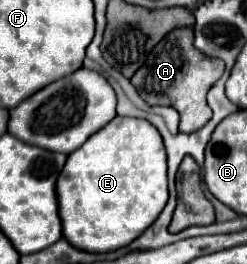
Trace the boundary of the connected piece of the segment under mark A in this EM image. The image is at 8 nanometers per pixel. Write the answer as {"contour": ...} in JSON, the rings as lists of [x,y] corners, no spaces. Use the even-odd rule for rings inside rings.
{"contour":[[[174,29],[162,39],[144,61],[144,65],[130,79],[136,87],[138,95],[148,105],[166,105],[174,107],[180,113],[180,131],[196,133],[200,131],[212,117],[210,107],[206,103],[206,95],[212,85],[222,77],[224,65],[222,61],[214,61],[202,57],[198,49],[194,49],[194,31],[192,29]]]}

